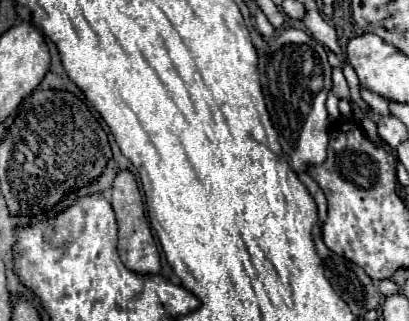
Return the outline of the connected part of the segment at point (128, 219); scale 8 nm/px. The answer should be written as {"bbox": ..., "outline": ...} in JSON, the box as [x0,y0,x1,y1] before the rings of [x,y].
{"bbox":[112,170,160,274],"outline":[[[120,170],[112,184],[112,208],[116,212],[118,220],[118,254],[124,266],[132,272],[142,274],[158,274],[160,272],[160,254],[154,242],[154,236],[150,232],[148,220],[144,216],[144,202],[136,184],[136,178],[130,170]]]}

